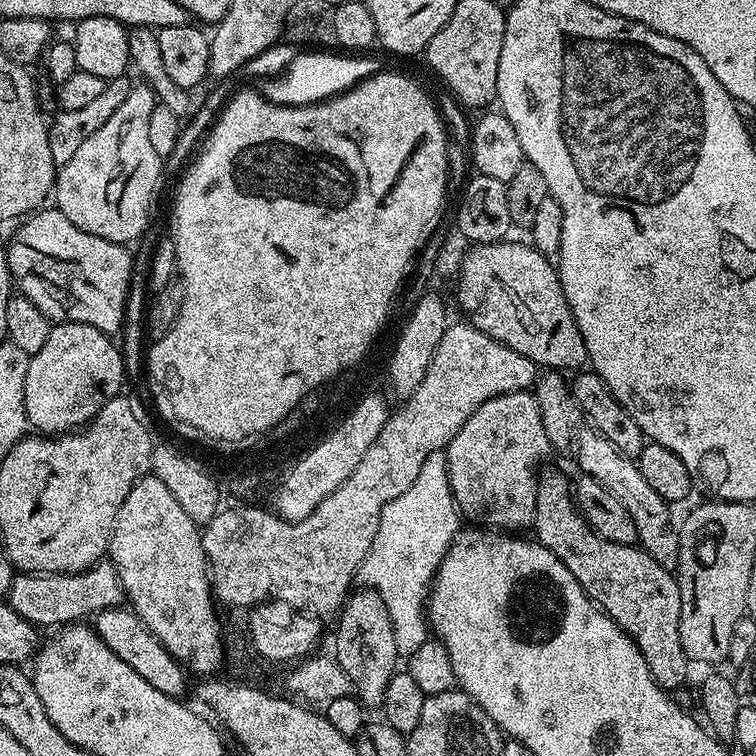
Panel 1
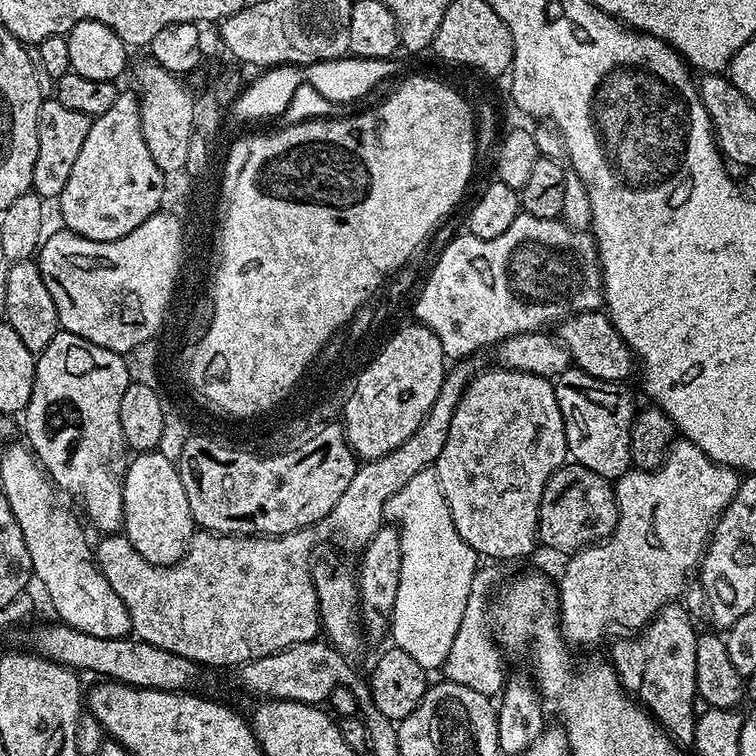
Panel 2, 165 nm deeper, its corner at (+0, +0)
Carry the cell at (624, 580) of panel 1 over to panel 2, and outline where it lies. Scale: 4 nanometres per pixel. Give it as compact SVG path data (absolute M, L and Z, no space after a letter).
M673 602L664 605L656 613L651 624L639 634L632 634L629 640L616 640L612 644L610 663L620 676L620 685L624 691L631 694L639 703L647 708L656 723L681 746L688 746L695 738L694 730L696 715L694 715L694 698L696 695L696 637L698 629L692 625L693 617L685 605Z

